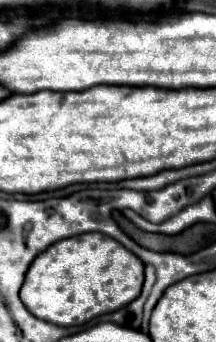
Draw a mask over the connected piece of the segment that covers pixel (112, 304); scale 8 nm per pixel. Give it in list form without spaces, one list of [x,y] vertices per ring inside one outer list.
[[[86,232],[80,236],[60,240],[52,244],[46,252],[36,256],[36,260],[30,264],[30,270],[26,272],[26,280],[20,290],[20,300],[30,310],[30,314],[34,314],[44,322],[56,326],[78,326],[130,304],[134,298],[138,298],[142,282],[144,282],[144,264],[140,262],[140,258],[136,258],[130,250],[124,250],[124,246],[120,246],[116,240],[100,232]]]

